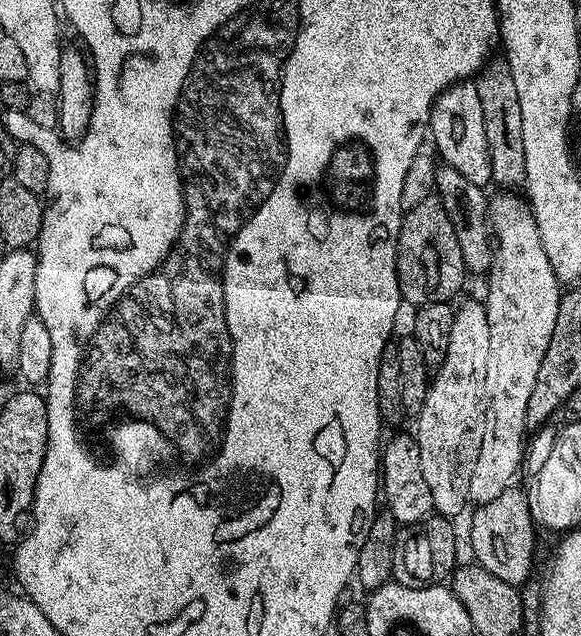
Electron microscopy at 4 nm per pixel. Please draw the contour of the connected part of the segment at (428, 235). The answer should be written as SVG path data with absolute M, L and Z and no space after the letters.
M432 196L421 200L421 204L417 204L417 208L408 210L403 215L403 229L399 231L399 265L403 268L419 266L426 254L435 253L443 254L443 274L437 275L436 278L430 278L427 274L415 274L408 282L406 279L406 289L401 294L404 303L412 302L412 307L418 308L427 306L430 302L451 302L454 299L455 290L459 290L463 286L465 269L461 248L458 247L454 232L451 230L445 208L438 197Z

